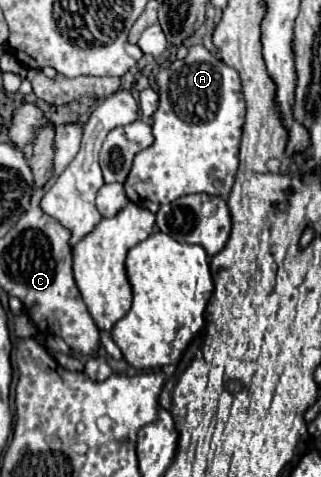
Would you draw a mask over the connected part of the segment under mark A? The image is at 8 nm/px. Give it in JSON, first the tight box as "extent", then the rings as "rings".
{"extent":[125,46,245,212],"rings":[[[203,46],[189,48],[185,60],[159,70],[159,108],[153,114],[153,146],[141,150],[125,180],[127,198],[151,212],[181,196],[207,192],[229,196],[237,172],[237,154],[245,118],[239,74]]]}

